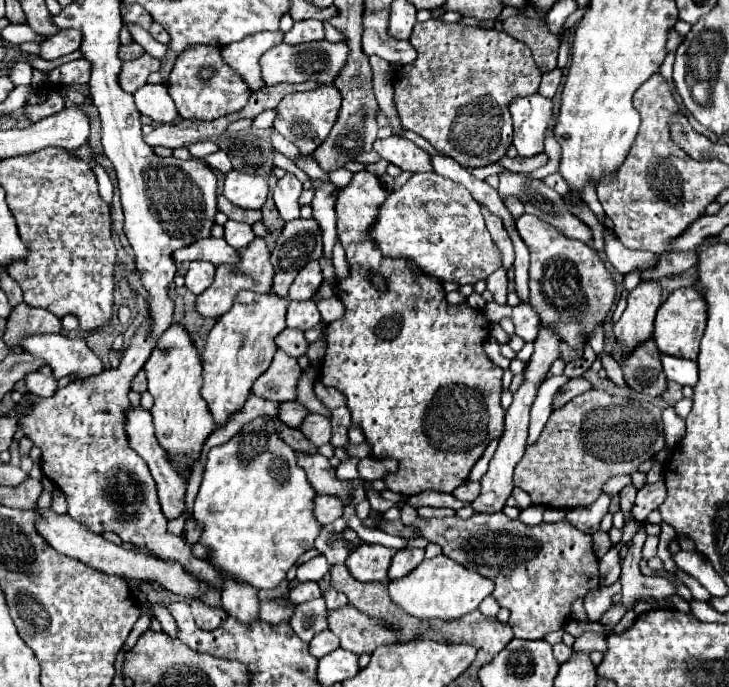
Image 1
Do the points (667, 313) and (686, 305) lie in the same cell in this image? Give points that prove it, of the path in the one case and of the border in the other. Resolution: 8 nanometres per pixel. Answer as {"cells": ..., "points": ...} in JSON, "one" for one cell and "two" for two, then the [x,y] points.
{"cells":"one","points":[[675,306]]}

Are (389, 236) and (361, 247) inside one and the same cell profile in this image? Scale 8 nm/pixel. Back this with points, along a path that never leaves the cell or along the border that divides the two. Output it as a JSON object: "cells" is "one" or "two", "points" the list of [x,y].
{"cells":"two","points":[[389,193],[384,203],[378,208],[376,220],[368,228],[367,237],[371,238],[374,246],[377,246],[384,256],[412,261],[427,276]]}

